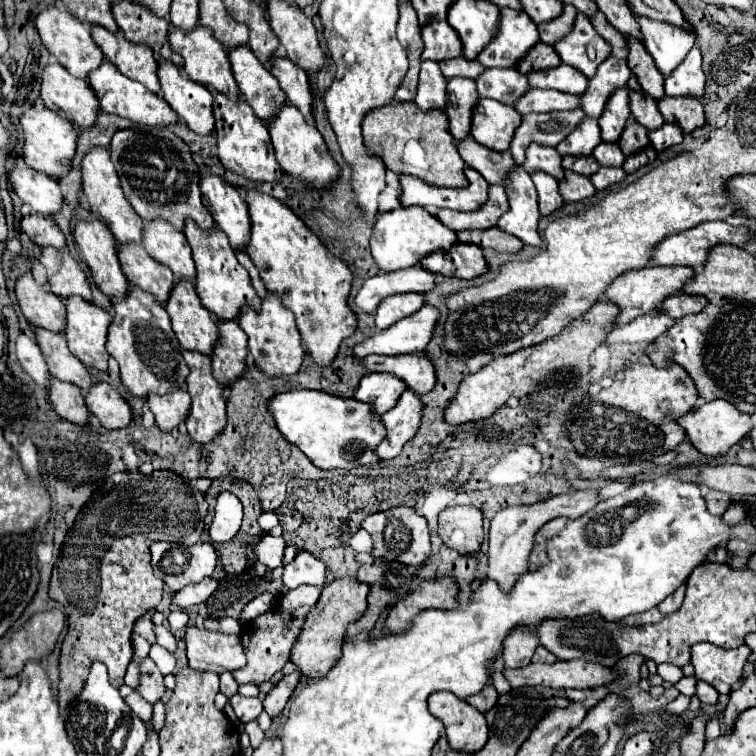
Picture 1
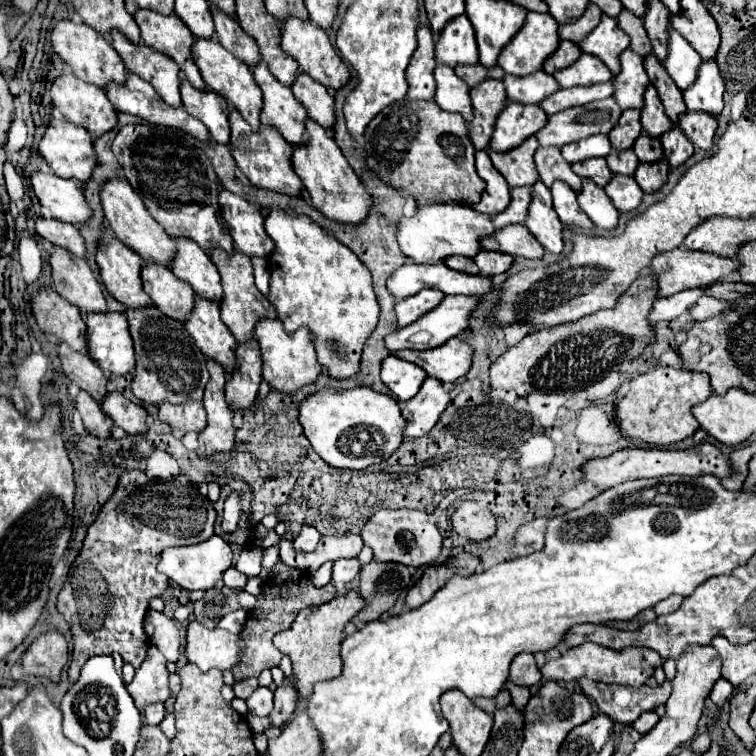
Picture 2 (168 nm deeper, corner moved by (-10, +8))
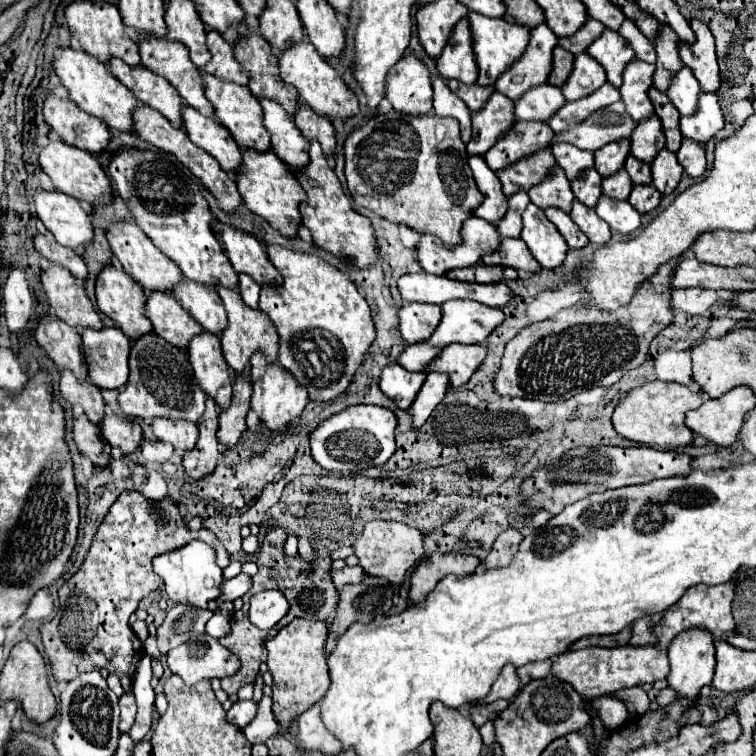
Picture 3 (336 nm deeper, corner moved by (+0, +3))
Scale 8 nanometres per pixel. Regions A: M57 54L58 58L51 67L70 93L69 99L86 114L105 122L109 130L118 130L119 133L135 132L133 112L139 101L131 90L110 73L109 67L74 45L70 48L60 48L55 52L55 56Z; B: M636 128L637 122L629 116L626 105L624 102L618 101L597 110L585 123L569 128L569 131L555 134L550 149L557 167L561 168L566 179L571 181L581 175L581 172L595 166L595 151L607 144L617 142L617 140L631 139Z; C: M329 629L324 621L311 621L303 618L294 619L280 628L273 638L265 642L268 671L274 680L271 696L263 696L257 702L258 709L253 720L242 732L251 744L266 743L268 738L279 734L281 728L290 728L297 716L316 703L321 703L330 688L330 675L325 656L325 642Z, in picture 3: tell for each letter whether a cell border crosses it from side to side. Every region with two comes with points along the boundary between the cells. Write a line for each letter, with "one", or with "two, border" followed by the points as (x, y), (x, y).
A: one
B: two, border (552, 144), (555, 141), (565, 141), (593, 152)
C: two, border (271, 696), (271, 712), (281, 727)

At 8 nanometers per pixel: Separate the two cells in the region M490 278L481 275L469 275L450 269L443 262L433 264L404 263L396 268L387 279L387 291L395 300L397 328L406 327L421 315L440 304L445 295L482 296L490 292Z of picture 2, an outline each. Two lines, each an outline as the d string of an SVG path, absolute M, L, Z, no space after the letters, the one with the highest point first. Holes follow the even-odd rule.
M443 262L433 264L417 264L417 263L404 263L401 267L396 268L387 279L387 291L392 295L395 302L406 299L411 295L416 295L422 289L439 289L444 295L469 295L469 296L482 296L490 292L491 282L490 278L481 275L469 275L469 273L462 273L450 269Z
M427 288L422 289L416 295L395 302L397 328L406 327L406 325L416 321L421 315L439 305L443 297L445 295L439 289Z

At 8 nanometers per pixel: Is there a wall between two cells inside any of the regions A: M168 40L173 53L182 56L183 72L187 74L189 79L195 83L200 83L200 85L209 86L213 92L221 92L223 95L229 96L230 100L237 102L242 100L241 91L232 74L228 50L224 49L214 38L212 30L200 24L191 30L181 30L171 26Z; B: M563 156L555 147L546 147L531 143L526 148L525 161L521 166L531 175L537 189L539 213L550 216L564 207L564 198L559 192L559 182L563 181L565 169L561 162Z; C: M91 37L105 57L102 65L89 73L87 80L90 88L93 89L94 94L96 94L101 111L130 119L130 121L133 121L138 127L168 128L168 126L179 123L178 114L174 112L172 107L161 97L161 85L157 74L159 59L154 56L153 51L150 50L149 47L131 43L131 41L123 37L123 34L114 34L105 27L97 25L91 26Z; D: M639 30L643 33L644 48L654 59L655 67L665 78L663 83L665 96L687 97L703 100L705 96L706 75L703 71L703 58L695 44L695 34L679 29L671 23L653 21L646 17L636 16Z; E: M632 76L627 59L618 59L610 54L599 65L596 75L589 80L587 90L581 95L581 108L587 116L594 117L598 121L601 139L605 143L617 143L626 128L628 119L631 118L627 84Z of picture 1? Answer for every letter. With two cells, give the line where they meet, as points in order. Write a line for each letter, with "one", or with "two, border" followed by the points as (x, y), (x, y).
A: one
B: two, border (531, 176), (535, 171), (546, 172), (558, 182)
C: two, border (105, 60), (111, 62), (124, 75), (143, 84), (151, 92), (160, 96)
D: two, border (694, 43), (677, 66), (665, 78)
E: two, border (626, 88), (617, 88), (612, 93), (597, 120)

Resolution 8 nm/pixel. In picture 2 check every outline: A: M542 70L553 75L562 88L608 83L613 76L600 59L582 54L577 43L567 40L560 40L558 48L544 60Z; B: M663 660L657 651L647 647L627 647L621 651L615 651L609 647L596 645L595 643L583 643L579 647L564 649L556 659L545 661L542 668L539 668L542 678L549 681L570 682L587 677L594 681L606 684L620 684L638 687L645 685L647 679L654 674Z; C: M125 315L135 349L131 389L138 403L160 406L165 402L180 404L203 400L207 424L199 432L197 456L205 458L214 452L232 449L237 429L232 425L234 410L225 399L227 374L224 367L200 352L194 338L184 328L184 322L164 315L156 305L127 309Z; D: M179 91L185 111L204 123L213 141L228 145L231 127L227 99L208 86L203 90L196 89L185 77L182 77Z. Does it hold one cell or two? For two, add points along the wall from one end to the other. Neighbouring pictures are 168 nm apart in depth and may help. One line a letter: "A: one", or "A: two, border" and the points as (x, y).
A: two, border (583, 54), (567, 66), (559, 68), (553, 74)
B: one
C: two, border (207, 358), (205, 360), (205, 367), (209, 378), (203, 388), (203, 399)
D: one

